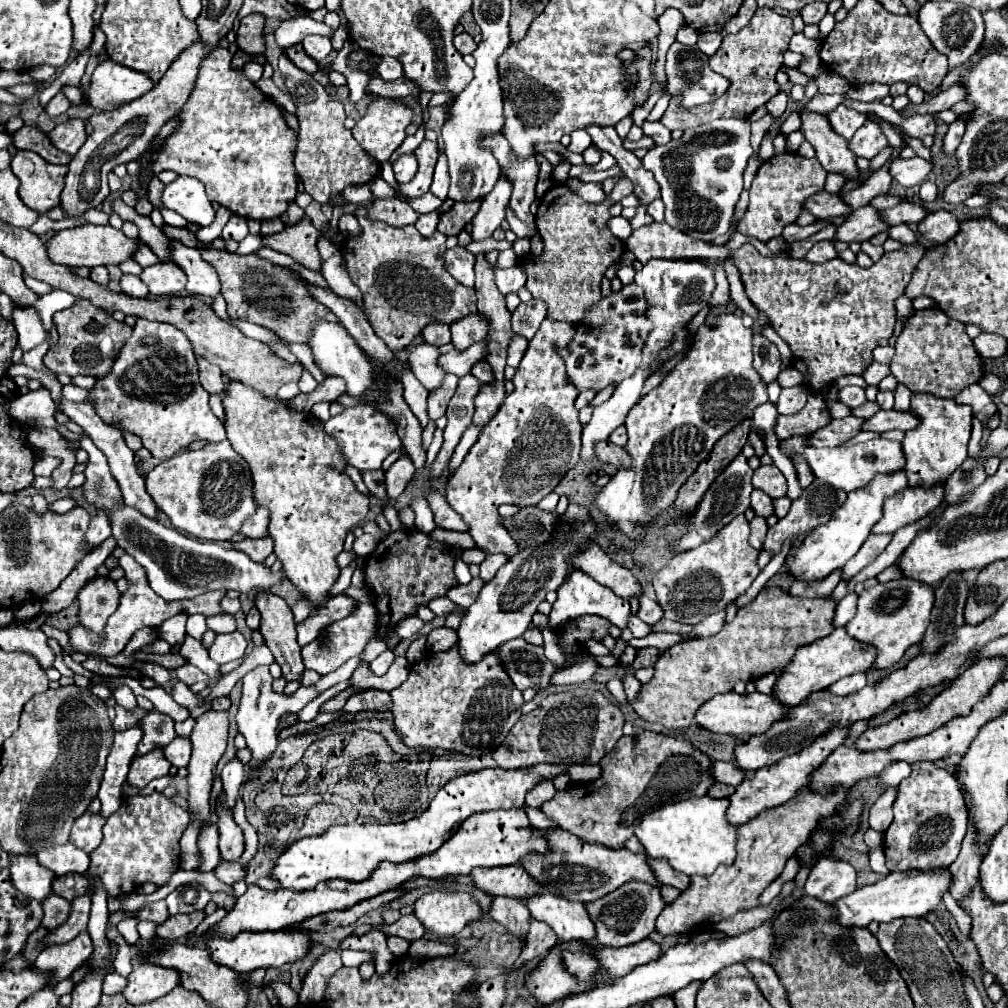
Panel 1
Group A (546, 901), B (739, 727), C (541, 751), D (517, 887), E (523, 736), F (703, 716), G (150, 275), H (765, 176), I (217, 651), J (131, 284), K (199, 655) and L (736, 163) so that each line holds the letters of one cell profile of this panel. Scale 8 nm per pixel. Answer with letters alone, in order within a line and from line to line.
A
B F
C E
D
G
H
I
J
K
L

